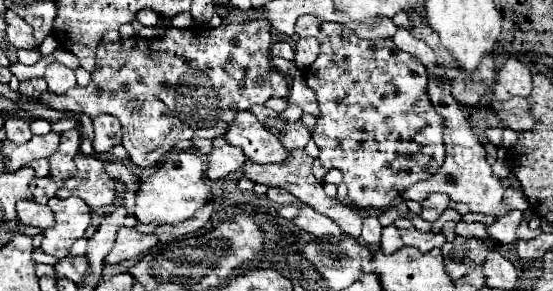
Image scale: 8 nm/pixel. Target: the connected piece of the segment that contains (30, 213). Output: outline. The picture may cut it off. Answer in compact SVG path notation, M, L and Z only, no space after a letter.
M20 201L16 205L18 211L18 219L24 225L32 225L38 229L48 229L50 225L54 225L54 217L48 211L48 205L40 205L36 201Z

